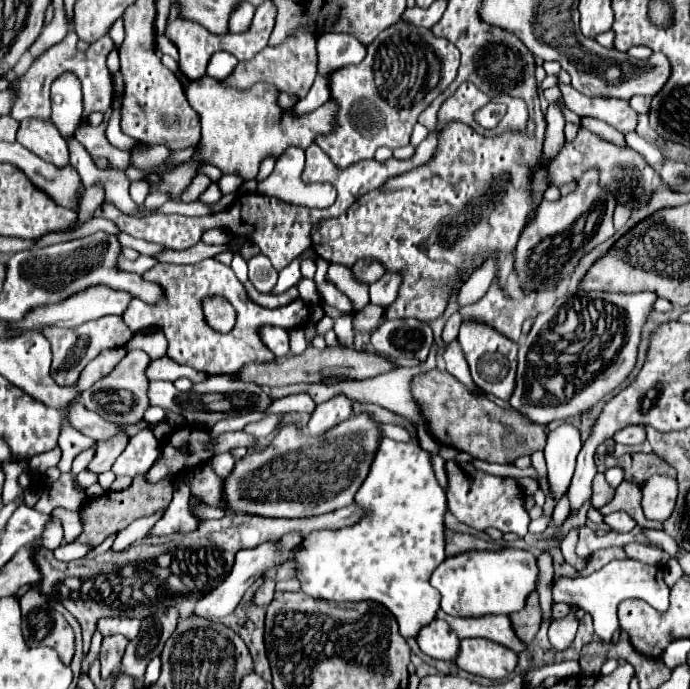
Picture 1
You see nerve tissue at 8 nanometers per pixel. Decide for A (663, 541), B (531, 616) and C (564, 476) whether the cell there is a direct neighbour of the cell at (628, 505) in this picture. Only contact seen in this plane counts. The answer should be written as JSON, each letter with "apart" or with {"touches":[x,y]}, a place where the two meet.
{"A":{"touches":[652,528]},"B":"apart","C":"apart"}

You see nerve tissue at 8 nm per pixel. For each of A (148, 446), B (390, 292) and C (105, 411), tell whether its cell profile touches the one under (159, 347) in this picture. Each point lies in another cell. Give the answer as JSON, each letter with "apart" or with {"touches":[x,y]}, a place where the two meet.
{"A":"apart","B":"apart","C":{"touches":[141,350]}}

